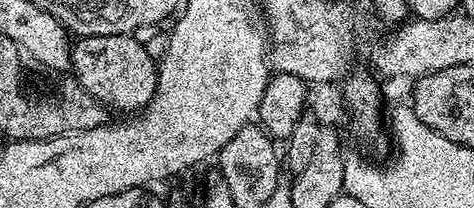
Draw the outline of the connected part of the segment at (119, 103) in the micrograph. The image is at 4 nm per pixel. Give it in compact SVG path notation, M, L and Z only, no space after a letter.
M133 34L84 35L72 47L72 75L84 90L106 104L111 112L137 113L156 93L158 63Z

